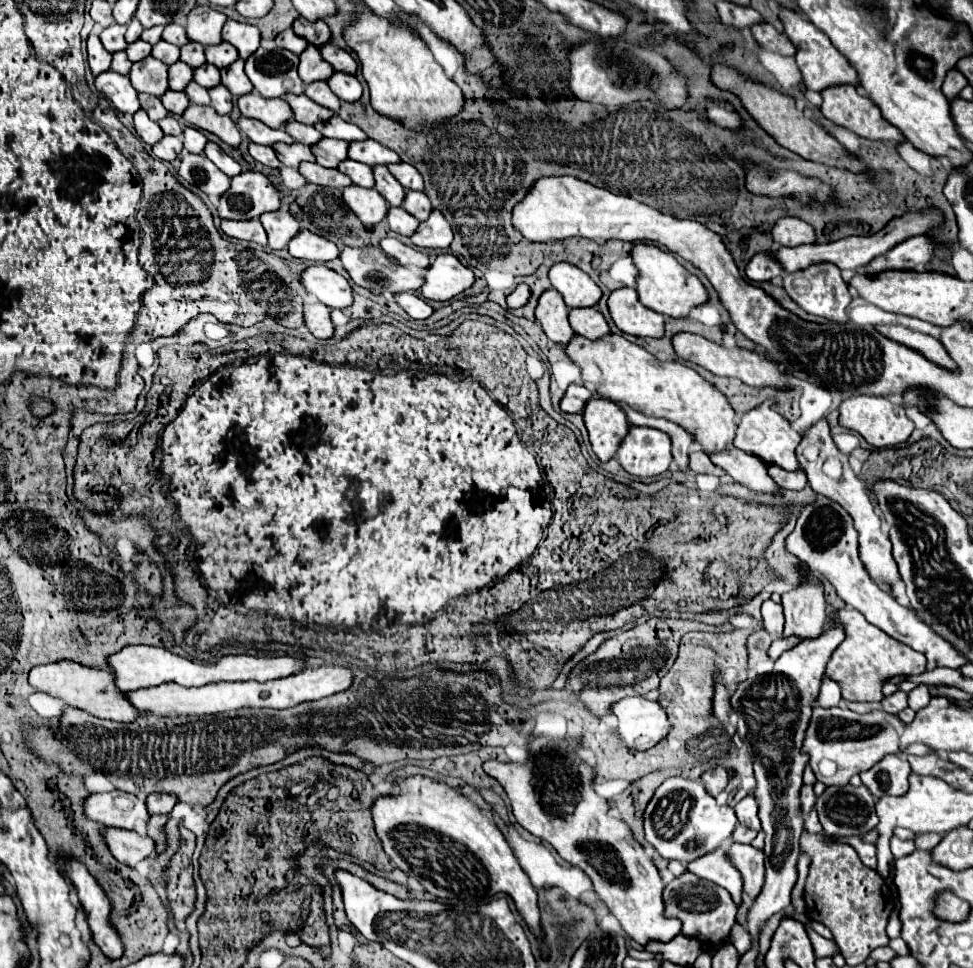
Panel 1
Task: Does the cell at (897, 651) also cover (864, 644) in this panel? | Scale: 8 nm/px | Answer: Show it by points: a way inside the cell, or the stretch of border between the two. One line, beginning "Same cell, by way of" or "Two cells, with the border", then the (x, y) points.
Same cell, by way of (881, 651)

